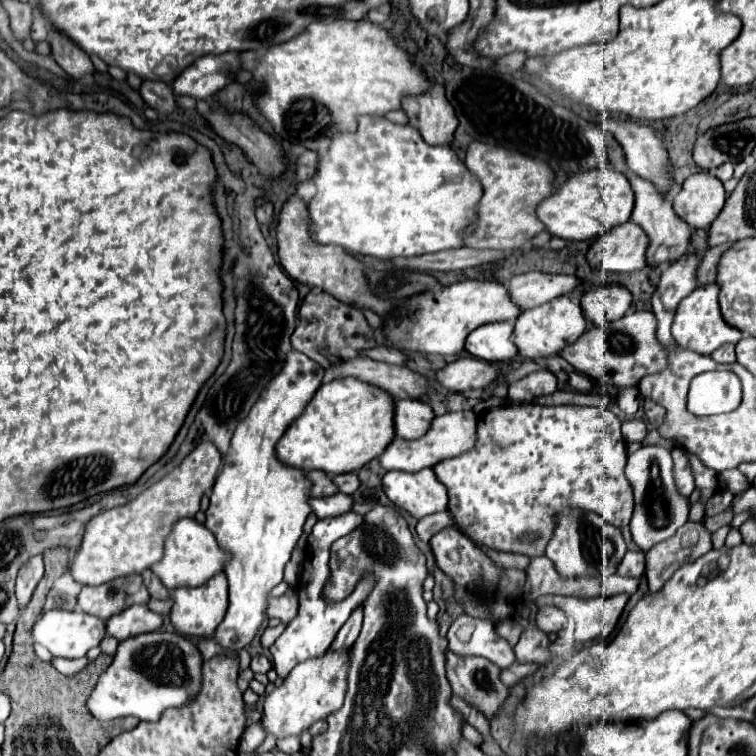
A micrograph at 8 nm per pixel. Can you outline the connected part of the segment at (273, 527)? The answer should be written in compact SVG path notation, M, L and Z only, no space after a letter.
M291 350L285 368L271 380L265 392L261 392L249 416L237 426L223 470L215 480L211 504L205 512L205 526L213 532L221 550L231 556L225 564L229 608L213 634L215 642L225 650L239 652L255 640L267 618L269 594L283 580L283 568L289 562L291 552L303 534L305 518L311 512L307 504L311 498L311 484L305 480L305 472L281 464L275 456L275 444L287 426L301 416L303 408L321 386L323 374L325 370L315 360Z

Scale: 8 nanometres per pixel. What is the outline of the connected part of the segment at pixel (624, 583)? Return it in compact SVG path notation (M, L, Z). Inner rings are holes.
M607 576L601 580L603 582L603 596L613 596L613 594L633 594L639 586L639 578L623 578L623 576Z

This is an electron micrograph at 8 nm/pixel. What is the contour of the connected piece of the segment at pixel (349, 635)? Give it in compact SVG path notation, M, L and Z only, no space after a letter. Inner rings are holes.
M359 606L357 610L353 610L349 620L343 624L343 628L337 634L337 638L333 640L333 648L329 648L329 650L349 650L355 644L357 636L359 636L361 622L363 622L363 610Z

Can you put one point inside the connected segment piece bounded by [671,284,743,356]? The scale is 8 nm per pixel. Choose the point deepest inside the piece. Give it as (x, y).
(698, 326)

